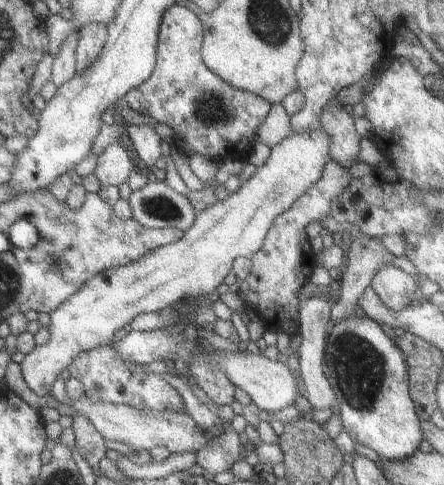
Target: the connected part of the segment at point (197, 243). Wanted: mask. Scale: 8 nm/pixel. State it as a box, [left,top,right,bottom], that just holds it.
[19,127,330,405]

